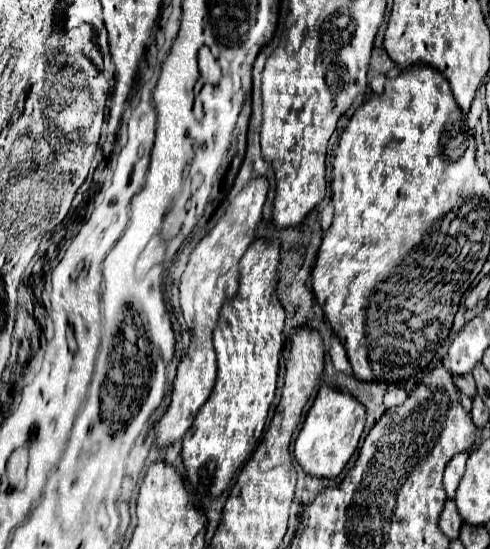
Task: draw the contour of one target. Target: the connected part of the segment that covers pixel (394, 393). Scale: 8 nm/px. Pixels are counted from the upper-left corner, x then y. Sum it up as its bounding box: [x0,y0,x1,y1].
[384,386,408,408]

